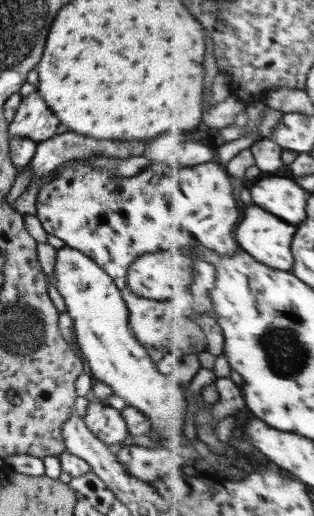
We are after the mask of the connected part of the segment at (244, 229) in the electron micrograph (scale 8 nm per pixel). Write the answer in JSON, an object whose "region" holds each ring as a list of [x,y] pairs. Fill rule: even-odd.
{"region":[[[250,206],[246,208],[242,217],[242,222],[238,225],[238,242],[239,246],[250,253],[250,256],[262,264],[270,265],[270,268],[278,268],[285,271],[292,271],[297,258],[293,254],[294,234],[296,234],[294,224],[286,224],[286,220],[258,208]]]}

